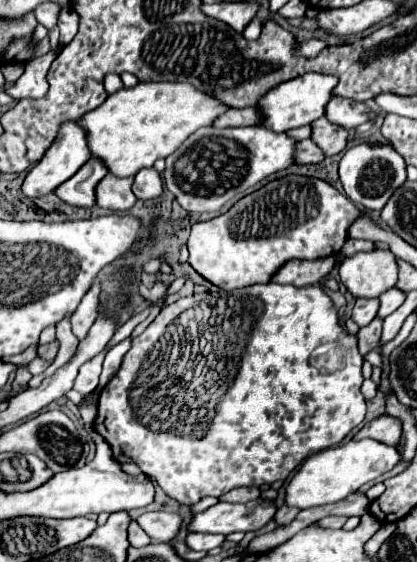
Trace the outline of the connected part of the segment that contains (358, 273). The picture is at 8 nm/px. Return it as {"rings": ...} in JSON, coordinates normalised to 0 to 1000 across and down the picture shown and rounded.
{"rings":[[[902,440],[830,457],[815,468],[815,500],[849,528],[906,528],[954,500],[950,454]]]}

